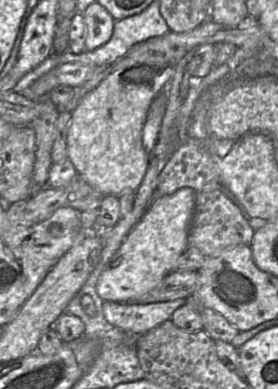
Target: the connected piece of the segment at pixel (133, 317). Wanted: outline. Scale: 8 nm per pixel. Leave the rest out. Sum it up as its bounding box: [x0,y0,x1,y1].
[102,298,186,336]

